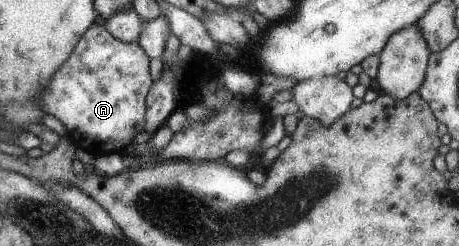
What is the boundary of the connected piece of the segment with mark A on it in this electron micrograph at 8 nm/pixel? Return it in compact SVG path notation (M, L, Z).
M93 23L73 46L69 58L57 68L57 72L33 100L37 100L37 108L41 108L41 112L55 116L63 124L74 148L81 148L93 156L119 153L133 144L135 136L145 128L145 95L151 86L148 63L148 56L136 42L123 44L115 40L103 25Z

